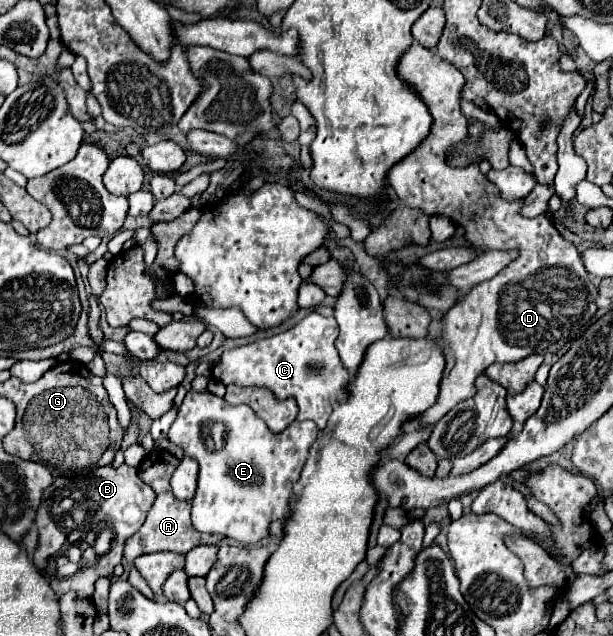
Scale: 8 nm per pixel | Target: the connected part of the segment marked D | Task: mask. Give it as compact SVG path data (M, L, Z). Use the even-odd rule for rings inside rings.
M413 42L413 48L405 52L405 56L399 62L399 76L411 84L425 104L429 106L429 112L433 116L433 126L427 136L427 140L409 156L405 156L403 162L395 164L387 176L389 186L397 192L397 196L407 204L415 206L427 216L445 216L453 224L461 226L465 230L465 240L467 246L481 256L483 252L489 250L517 250L517 258L511 260L495 278L481 282L473 286L467 294L463 294L441 318L443 330L439 334L441 342L447 342L449 350L455 354L455 366L453 370L441 380L441 392L437 402L421 412L417 416L417 422L421 428L431 428L447 410L451 410L459 400L467 400L469 396L477 394L475 380L479 374L483 374L493 362L517 362L523 360L531 354L545 354L545 352L557 352L561 350L567 342L579 338L585 328L591 326L593 316L597 312L597 286L589 280L589 274L581 262L581 256L575 248L573 242L565 240L559 230L553 226L553 220L547 214L541 214L539 218L523 218L521 216L521 206L523 200L505 200L495 188L493 182L479 170L477 162L471 162L459 170L451 170L447 162L447 154L451 152L453 146L463 144L469 138L469 120L461 112L461 92L465 88L465 78L463 74L447 64L445 60L439 60L435 50L427 50L421 44Z

